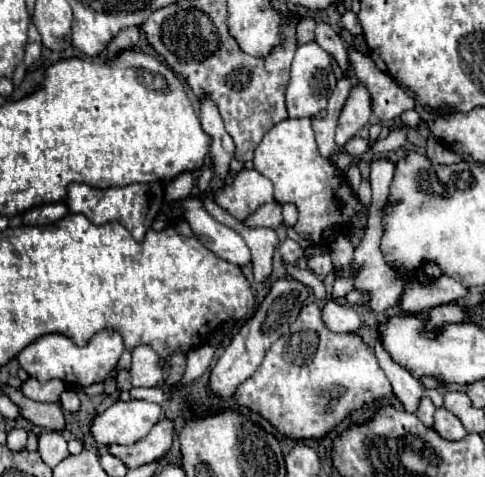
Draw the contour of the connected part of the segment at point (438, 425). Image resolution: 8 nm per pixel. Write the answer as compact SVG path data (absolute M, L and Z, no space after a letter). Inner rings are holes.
M439 408L437 412L435 412L435 424L433 424L433 428L437 430L437 434L441 434L445 440L461 440L465 434L467 434L467 430L463 428L463 424L461 424L461 420L457 418L457 416L453 416L449 410L445 410L445 408Z

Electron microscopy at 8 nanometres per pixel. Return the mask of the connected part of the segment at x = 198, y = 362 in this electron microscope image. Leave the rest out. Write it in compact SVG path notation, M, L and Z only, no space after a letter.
M203 344L203 346L191 350L187 354L187 366L185 366L185 372L183 372L179 386L187 386L193 380L197 380L209 368L213 356L215 356L215 348L209 346L209 344Z

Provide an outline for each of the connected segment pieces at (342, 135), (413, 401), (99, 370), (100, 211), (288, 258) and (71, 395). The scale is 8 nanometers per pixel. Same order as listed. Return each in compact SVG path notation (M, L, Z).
M357 84L349 92L349 98L341 110L337 132L335 132L335 144L343 148L343 144L351 140L369 122L369 116L371 116L371 96L365 90L365 86Z
M379 336L375 338L375 354L377 354L379 364L381 364L381 368L385 370L387 378L391 380L393 394L399 398L399 402L403 404L405 410L409 410L411 414L415 414L417 408L419 408L419 402L421 402L423 394L425 394L423 388L421 388L421 384L419 384L411 374L407 374L405 368L397 366L397 364L389 358L389 354L387 354L387 350L383 348Z
M101 330L97 332L87 346L77 348L67 336L61 334L47 334L41 336L39 340L35 340L33 344L29 344L27 348L23 348L17 356L19 366L37 380L47 380L47 378L59 378L63 382L71 382L71 384L81 384L81 386L91 386L95 382L103 382L109 372L117 366L119 356L123 354L125 346L123 346L123 338L119 332L113 330Z
M71 184L65 204L67 204L69 212L83 214L93 224L107 224L111 220L117 220L133 234L135 240L141 242L145 232L151 228L155 216L161 212L163 198L165 198L165 194L163 194L161 184L129 184L123 188L115 188L115 190L91 188L87 184Z
M285 240L283 244L281 244L281 256L283 256L283 262L287 262L287 264L295 264L297 260L301 260L303 258L303 252L301 252L301 248L299 248L299 244L295 244L293 240Z
M65 390L65 392L61 394L61 406L63 406L63 410L77 412L77 410L79 410L79 398L77 398L77 392L75 392L75 390Z

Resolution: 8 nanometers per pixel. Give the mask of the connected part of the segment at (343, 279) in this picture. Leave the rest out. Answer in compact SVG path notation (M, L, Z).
M339 276L335 278L335 284L333 284L333 296L335 298L343 298L347 296L351 290L353 290L353 284L355 284L355 276Z

